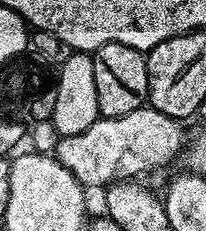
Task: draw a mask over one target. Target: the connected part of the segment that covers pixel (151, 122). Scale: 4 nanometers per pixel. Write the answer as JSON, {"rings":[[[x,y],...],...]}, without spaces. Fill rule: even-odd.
{"rings":[[[142,106],[139,110],[131,110],[131,114],[101,116],[94,124],[87,126],[83,134],[60,137],[56,141],[58,144],[55,155],[60,164],[67,166],[67,170],[75,174],[75,178],[82,186],[100,189],[102,186],[112,184],[118,178],[137,178],[140,177],[140,172],[149,172],[152,168],[161,168],[169,163],[181,152],[181,143],[185,140],[185,132],[181,128],[184,128],[182,121],[154,108]]]}

